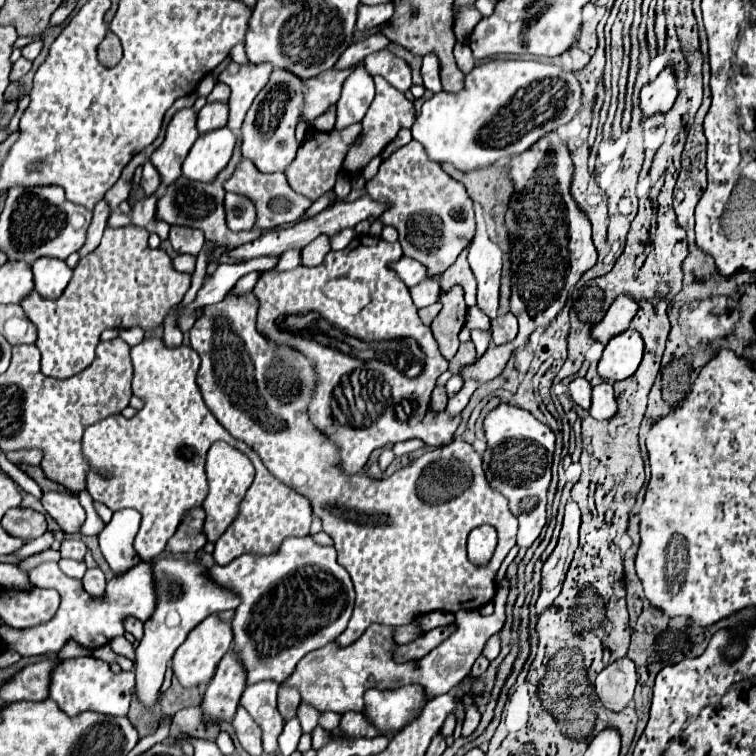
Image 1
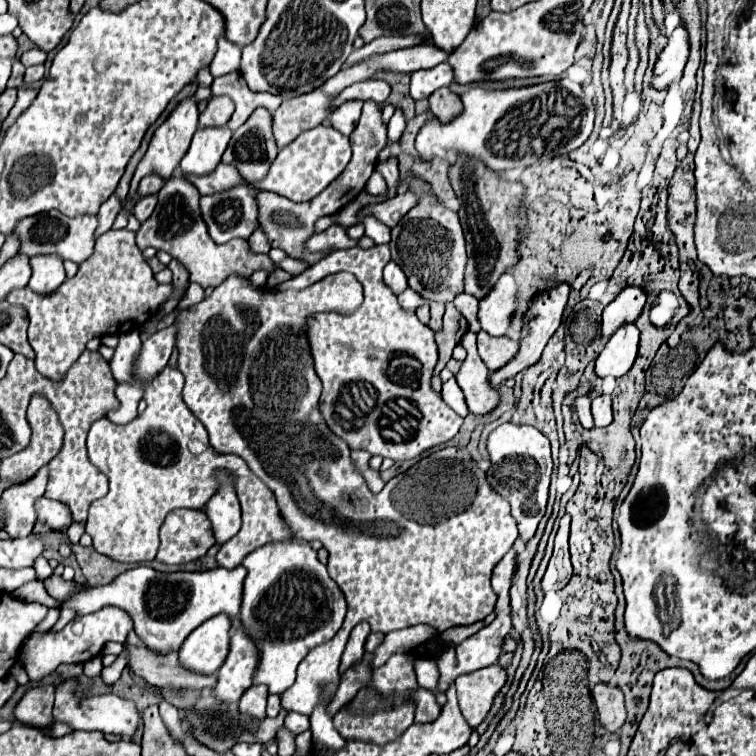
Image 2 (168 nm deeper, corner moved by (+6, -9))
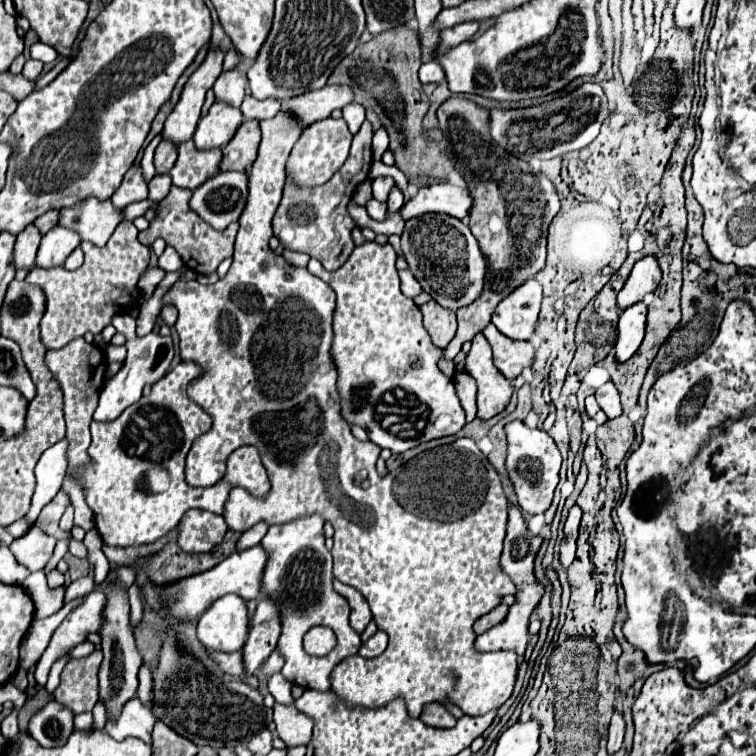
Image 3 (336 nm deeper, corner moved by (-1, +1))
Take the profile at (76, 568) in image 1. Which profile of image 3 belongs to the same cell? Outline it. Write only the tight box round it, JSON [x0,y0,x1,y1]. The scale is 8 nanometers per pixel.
[22,569,65,619]

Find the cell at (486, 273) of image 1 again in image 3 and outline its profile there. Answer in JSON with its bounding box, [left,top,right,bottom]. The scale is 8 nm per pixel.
[491,279,541,339]

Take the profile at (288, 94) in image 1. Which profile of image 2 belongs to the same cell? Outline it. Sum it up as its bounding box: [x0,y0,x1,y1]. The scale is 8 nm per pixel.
[222,107,278,181]

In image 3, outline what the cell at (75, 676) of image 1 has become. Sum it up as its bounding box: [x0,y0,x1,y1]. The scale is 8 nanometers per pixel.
[107,697,153,743]

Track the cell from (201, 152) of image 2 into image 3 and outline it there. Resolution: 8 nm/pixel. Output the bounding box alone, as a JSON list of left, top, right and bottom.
[193,101,243,149]

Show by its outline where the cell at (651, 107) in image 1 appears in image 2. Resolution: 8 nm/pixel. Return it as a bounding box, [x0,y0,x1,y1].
[652,21,690,89]

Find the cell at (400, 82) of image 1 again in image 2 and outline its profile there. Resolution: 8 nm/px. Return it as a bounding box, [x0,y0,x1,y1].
[330,81,390,111]

